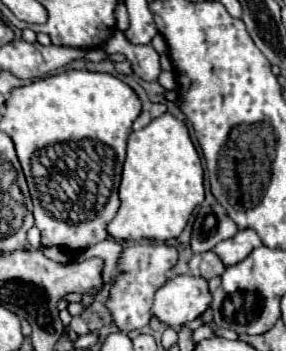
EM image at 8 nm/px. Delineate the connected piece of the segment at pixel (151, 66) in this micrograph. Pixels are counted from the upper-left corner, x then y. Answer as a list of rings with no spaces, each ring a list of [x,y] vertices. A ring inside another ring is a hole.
[[[114,31],[110,39],[102,45],[102,49],[114,49],[114,53],[126,55],[126,59],[132,63],[134,75],[138,75],[144,81],[156,81],[160,75],[160,55],[150,45],[136,45],[130,43],[122,31]]]

